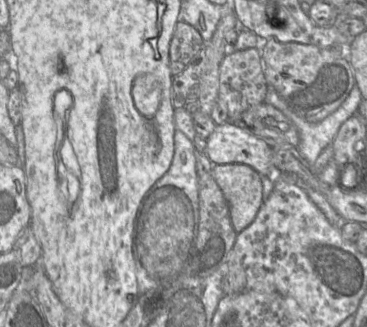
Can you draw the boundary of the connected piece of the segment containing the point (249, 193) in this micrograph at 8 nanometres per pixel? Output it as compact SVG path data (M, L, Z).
M245 164L213 165L212 175L222 191L236 233L249 226L262 203L260 175Z

